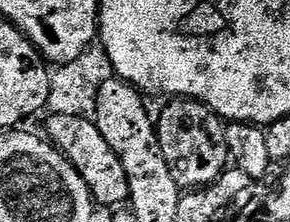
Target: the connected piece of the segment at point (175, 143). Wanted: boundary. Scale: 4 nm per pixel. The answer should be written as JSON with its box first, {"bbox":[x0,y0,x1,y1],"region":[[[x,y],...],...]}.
{"bbox":[155,99,230,190],"region":[[[173,99],[160,114],[157,115],[155,129],[159,139],[160,150],[168,164],[168,171],[177,188],[180,190],[202,189],[211,185],[227,170],[230,159],[225,142],[225,123],[219,115],[213,113],[207,105],[195,99]]]}

